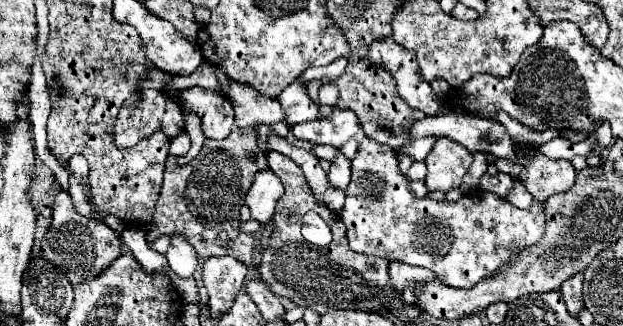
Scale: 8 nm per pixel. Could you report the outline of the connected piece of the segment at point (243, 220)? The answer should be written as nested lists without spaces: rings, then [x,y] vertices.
[[[242,206],[242,210],[240,210],[240,230],[246,232],[246,234],[254,234],[254,232],[258,232],[260,228],[262,228],[262,224],[252,218],[248,206]]]

